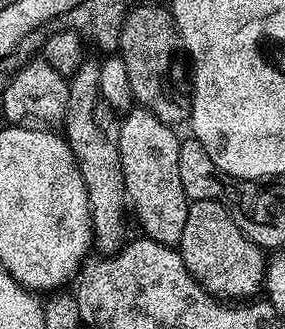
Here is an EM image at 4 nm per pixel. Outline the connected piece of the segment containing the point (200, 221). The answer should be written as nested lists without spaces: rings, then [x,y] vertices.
[[[212,200],[190,201],[185,230],[177,247],[189,274],[193,274],[196,282],[202,284],[212,296],[239,302],[254,297],[254,292],[260,291],[265,267],[264,249],[253,243],[237,226],[237,222],[233,222],[225,206]]]

